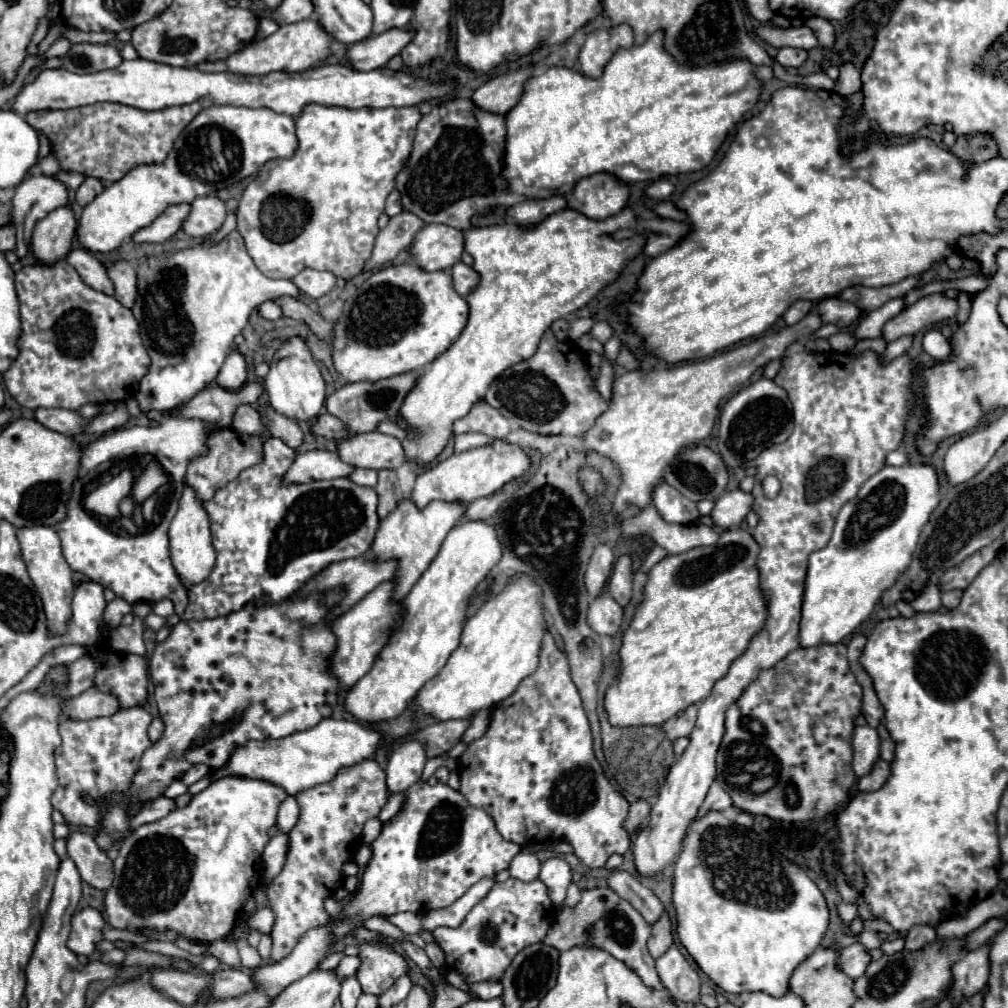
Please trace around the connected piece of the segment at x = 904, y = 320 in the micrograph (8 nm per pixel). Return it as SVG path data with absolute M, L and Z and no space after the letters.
M946 294L924 296L910 308L902 310L896 318L886 322L884 338L888 342L892 342L894 338L900 338L906 334L916 334L930 324L954 318L956 312L958 312L958 302L954 298L948 298Z

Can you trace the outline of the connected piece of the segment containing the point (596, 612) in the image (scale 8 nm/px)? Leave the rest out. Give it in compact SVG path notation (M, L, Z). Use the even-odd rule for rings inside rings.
M602 594L602 598L596 598L590 604L588 624L598 634L614 636L622 626L622 614L624 614L622 606L618 602L614 602L614 598L610 598L610 594Z

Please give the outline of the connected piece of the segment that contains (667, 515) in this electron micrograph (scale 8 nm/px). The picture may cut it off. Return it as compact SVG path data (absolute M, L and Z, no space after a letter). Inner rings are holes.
M662 482L656 486L654 494L652 494L652 502L656 506L656 510L660 512L660 516L666 522L674 522L674 524L692 524L698 520L700 512L696 508L694 502L690 502L688 498L684 498L678 490L674 490L670 484Z

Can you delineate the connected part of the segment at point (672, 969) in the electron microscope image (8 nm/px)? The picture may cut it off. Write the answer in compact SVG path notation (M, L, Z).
M670 946L666 954L656 960L656 970L664 988L670 990L674 1000L696 1002L700 996L700 976L686 960L686 956L678 950L678 946Z

